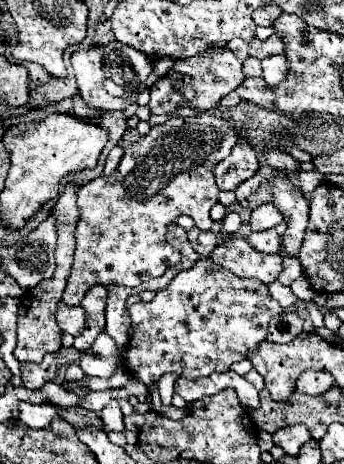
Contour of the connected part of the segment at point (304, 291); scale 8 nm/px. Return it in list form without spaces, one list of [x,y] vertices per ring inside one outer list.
[[[301,275],[291,285],[292,292],[302,301],[308,303],[312,301],[315,291],[311,288],[305,275]]]

